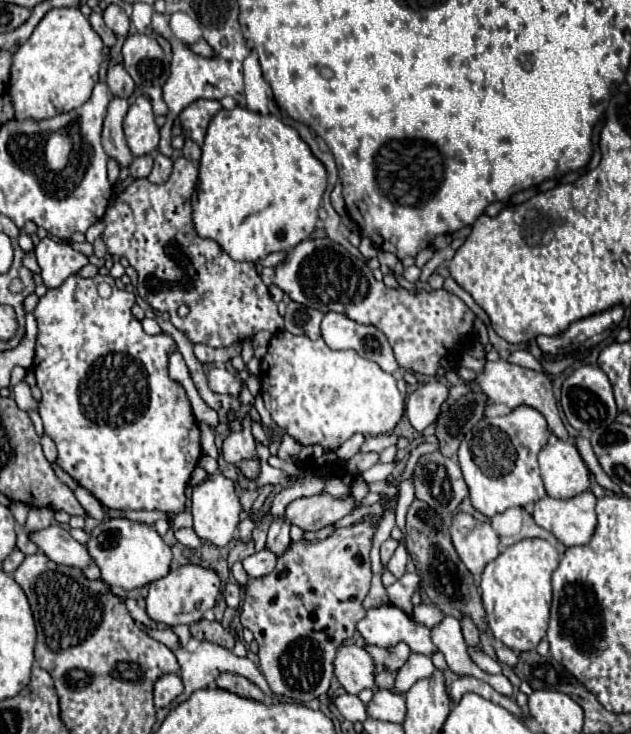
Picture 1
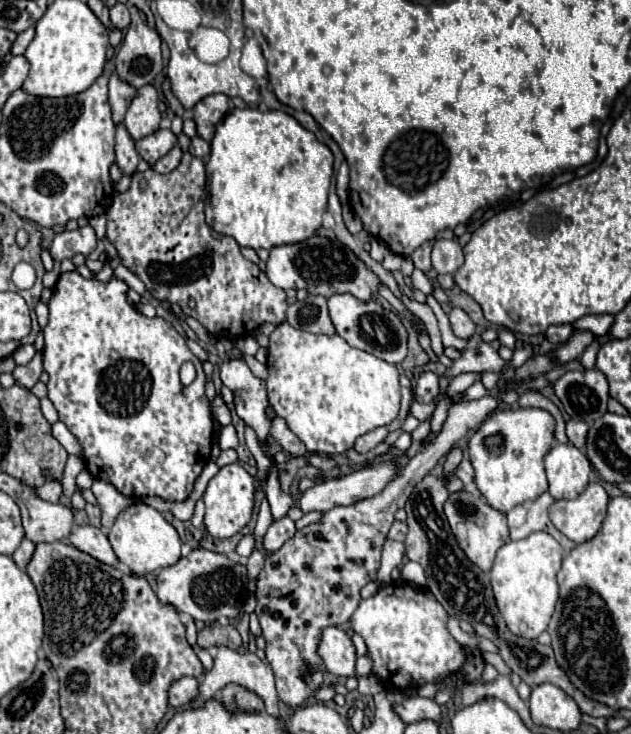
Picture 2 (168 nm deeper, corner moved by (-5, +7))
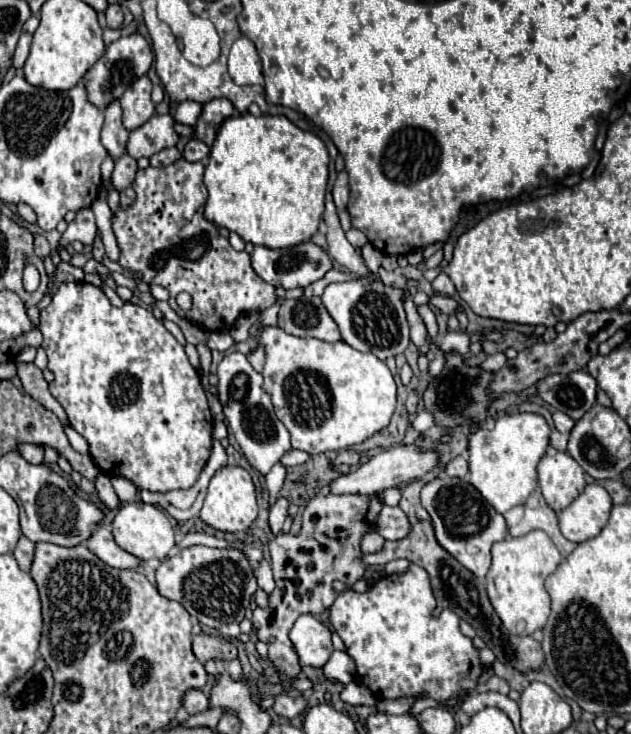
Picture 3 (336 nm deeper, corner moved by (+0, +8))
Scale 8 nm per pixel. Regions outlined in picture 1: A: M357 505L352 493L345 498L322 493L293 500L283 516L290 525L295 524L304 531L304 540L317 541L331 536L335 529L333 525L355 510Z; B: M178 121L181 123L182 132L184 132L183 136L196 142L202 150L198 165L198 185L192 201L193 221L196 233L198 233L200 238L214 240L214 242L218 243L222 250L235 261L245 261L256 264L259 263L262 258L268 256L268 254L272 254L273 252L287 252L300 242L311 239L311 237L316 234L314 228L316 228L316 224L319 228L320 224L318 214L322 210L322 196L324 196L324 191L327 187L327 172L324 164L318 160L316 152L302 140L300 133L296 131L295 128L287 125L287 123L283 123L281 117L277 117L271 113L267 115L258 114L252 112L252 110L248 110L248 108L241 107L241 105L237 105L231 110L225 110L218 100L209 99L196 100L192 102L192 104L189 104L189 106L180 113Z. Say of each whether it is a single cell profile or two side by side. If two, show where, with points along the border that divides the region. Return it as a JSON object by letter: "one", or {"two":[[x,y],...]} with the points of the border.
{"A":{"two":[[332,525],[330,524],[316,530],[304,531]]},"B":{"two":[[222,108],[209,121],[202,146]]}}

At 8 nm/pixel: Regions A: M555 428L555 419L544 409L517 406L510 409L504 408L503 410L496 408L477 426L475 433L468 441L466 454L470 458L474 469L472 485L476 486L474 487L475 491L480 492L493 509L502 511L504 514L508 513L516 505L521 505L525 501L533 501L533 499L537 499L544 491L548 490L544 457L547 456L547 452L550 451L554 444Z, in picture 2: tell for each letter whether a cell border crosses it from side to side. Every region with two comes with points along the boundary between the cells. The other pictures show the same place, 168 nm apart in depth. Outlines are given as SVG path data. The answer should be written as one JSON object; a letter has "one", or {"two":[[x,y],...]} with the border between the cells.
{"A":"one"}

